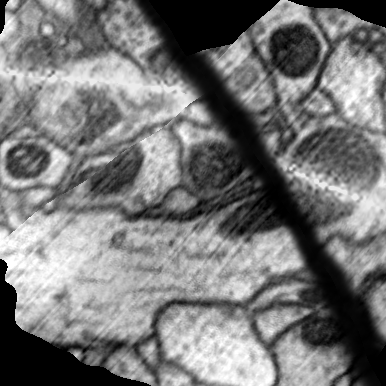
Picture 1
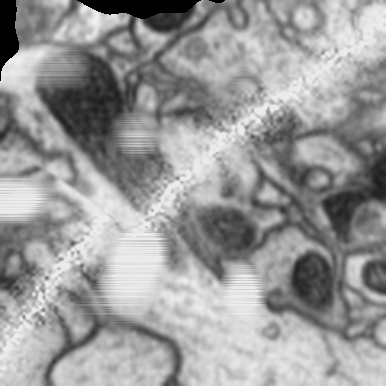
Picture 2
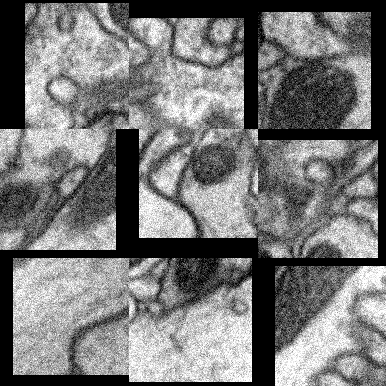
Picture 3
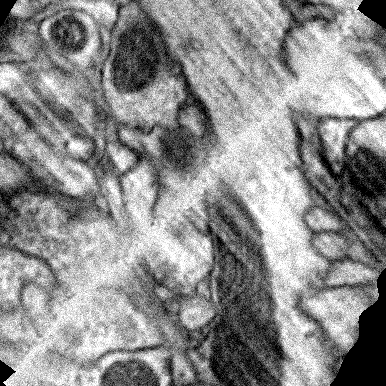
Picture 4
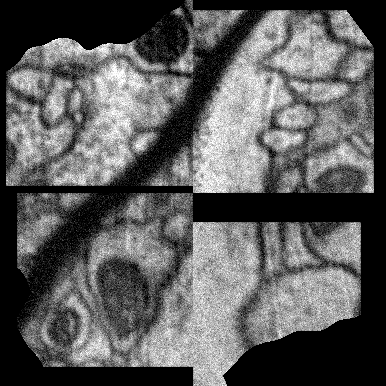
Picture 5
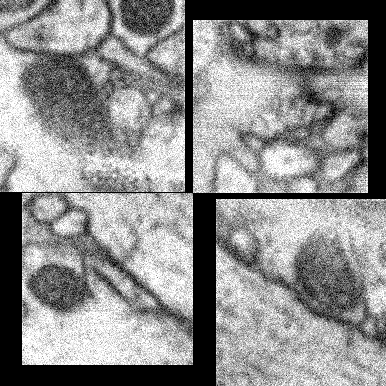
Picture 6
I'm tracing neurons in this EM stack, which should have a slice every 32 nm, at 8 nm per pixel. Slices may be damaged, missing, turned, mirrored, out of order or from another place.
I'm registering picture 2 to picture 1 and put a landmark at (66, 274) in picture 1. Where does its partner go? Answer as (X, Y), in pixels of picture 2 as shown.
(275, 358)

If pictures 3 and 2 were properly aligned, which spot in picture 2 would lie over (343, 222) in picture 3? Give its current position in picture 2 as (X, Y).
(292, 233)

